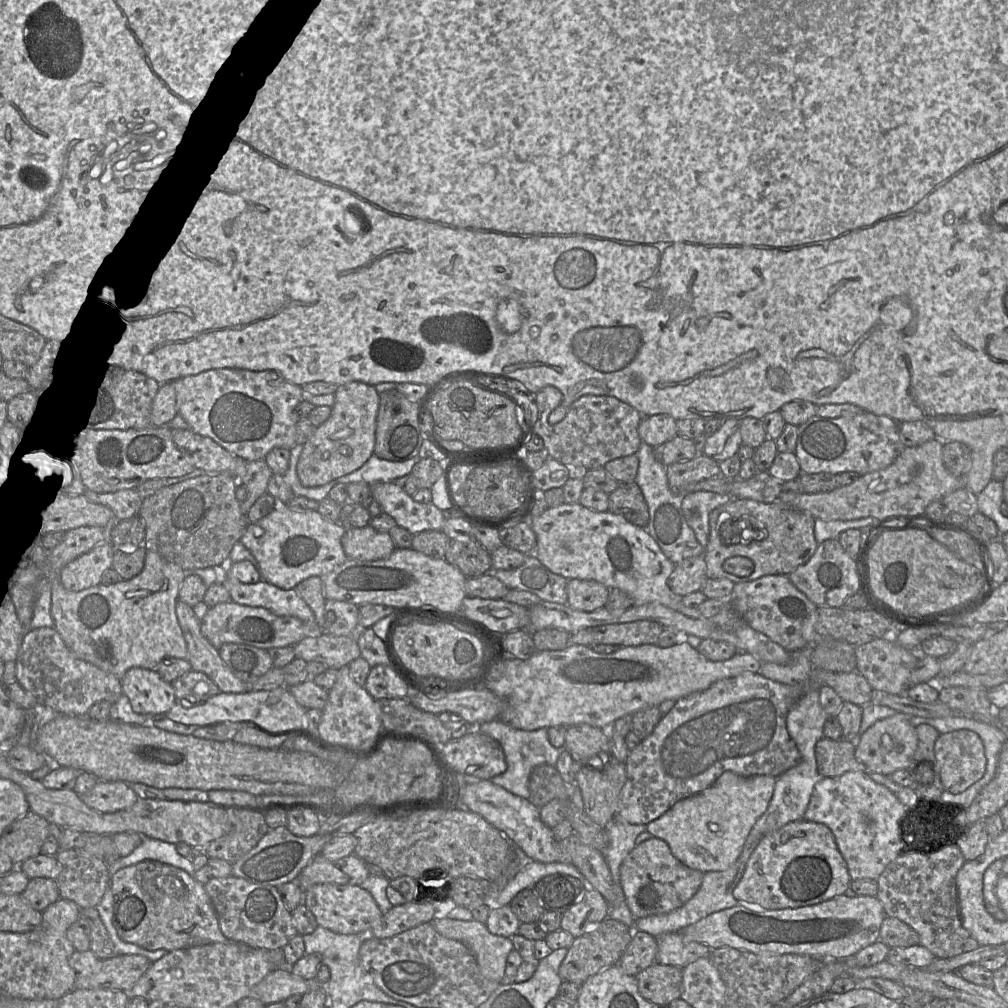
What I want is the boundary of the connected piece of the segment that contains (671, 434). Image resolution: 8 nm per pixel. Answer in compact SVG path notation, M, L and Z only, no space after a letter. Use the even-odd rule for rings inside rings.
M668 414L642 417L638 433L642 442L657 447L677 436L677 420Z

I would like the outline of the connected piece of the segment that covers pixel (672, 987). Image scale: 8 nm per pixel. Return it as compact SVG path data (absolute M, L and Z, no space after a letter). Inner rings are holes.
M654 963L635 976L638 991L656 1007L667 1007L682 992L682 968Z

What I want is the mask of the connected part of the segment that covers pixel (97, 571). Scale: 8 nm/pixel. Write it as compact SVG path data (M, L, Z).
M110 542L97 545L64 566L59 573L60 582L74 592L99 585L104 571L111 568L113 553L114 547Z

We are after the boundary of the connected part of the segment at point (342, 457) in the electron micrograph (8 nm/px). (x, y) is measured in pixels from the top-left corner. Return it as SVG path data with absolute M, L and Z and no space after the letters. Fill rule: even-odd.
M352 381L338 386L335 402L329 418L316 427L313 435L303 444L297 464L297 476L305 487L323 486L330 481L359 469L373 454L375 446L376 417L379 408L379 393L374 386Z

